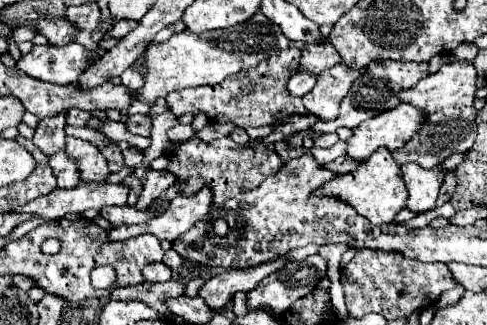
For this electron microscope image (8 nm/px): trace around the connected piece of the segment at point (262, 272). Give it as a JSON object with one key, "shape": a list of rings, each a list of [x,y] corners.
{"shape":[[[279,257],[275,261],[263,263],[259,267],[249,267],[249,269],[235,269],[235,271],[225,271],[221,275],[211,277],[201,289],[199,289],[199,297],[203,297],[203,301],[207,301],[207,305],[211,305],[211,309],[219,309],[223,307],[227,301],[231,301],[231,297],[237,291],[251,291],[263,277],[279,271],[285,267],[285,259]]]}

